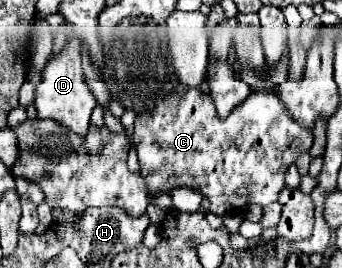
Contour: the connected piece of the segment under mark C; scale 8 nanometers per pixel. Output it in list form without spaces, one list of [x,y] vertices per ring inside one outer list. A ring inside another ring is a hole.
[[[188,87],[182,93],[174,91],[152,111],[138,115],[132,139],[140,159],[140,173],[152,195],[160,191],[170,193],[174,187],[190,187],[200,191],[210,201],[210,211],[216,215],[224,215],[226,211],[240,211],[252,203],[260,203],[264,207],[278,201],[278,193],[286,187],[284,173],[288,165],[292,165],[296,157],[302,151],[308,151],[314,143],[312,129],[304,129],[274,93],[254,91],[246,103],[240,103],[226,119],[220,119],[212,97],[202,93],[198,87]]]

